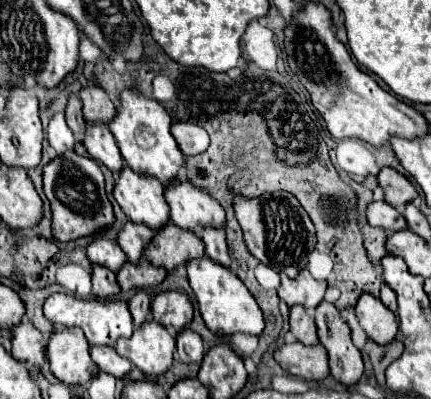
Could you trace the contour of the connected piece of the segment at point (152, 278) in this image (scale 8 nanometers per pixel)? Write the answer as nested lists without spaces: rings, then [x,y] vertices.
[[[143,259],[139,265],[133,265],[127,261],[125,267],[117,273],[117,281],[119,281],[123,293],[157,287],[163,283],[165,277],[167,277],[167,271],[149,265],[147,259]]]

